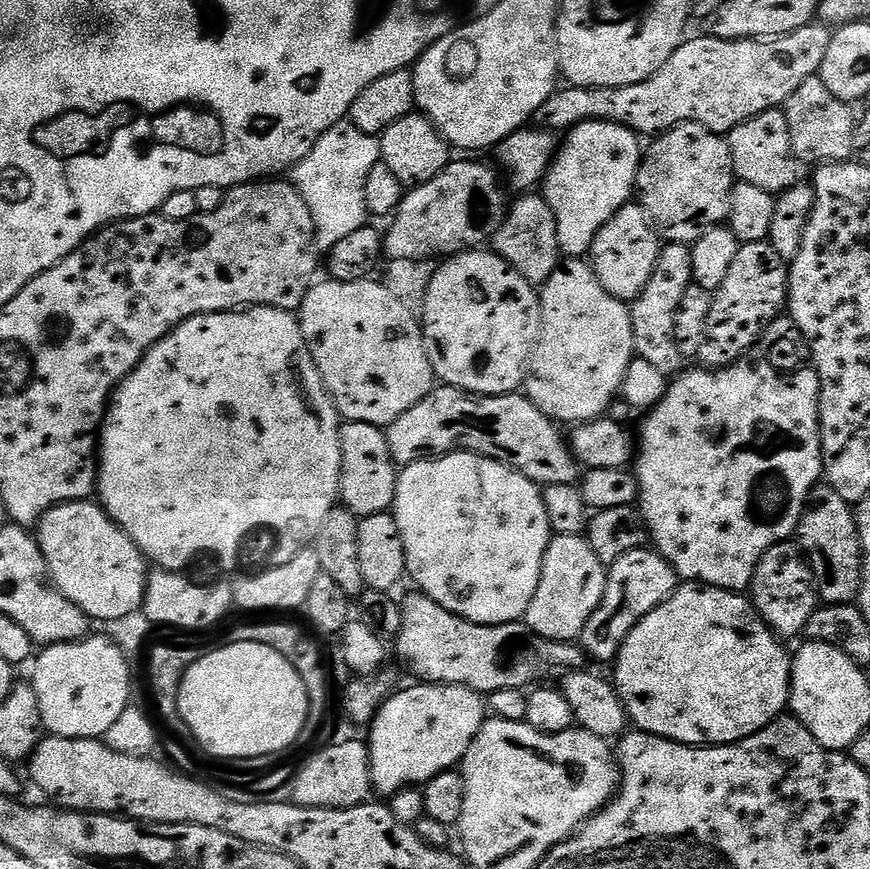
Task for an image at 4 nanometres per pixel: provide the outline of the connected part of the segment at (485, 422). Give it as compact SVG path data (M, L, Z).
M447 386L433 387L432 393L426 398L422 398L422 402L418 402L418 406L410 406L410 410L406 410L406 414L402 414L394 423L387 425L388 445L390 446L390 454L392 460L397 466L407 466L414 462L422 462L423 460L437 460L440 456L448 456L452 452L473 452L475 456L485 456L491 460L496 460L499 464L504 464L507 468L512 468L518 474L522 474L526 478L530 478L538 486L547 486L550 484L576 484L578 480L578 465L576 457L572 454L569 441L560 437L561 429L546 414L542 414L542 410L538 410L538 406L534 406L532 401L524 394L509 394L506 396L480 396L476 392L464 392L460 388L449 388Z

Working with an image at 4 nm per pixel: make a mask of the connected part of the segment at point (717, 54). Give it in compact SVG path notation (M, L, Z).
M822 24L770 40L720 40L701 34L697 40L685 39L662 67L642 82L617 88L561 87L542 102L534 120L557 134L587 120L617 124L644 138L655 138L680 124L700 124L714 133L727 134L752 116L786 104L806 78L819 73L831 37L831 29Z

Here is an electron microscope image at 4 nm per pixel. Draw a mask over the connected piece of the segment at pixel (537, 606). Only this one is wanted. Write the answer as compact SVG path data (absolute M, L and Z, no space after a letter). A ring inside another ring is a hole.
M553 535L542 562L538 590L534 590L534 598L522 618L523 623L534 634L547 640L579 641L586 622L590 622L590 614L594 614L594 610L598 610L598 602L602 602L607 577L606 566L598 562L598 554L590 550L584 536Z

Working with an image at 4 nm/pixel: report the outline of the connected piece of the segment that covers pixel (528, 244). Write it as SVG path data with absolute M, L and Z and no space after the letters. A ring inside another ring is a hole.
M524 194L513 199L502 226L491 238L490 248L514 270L518 270L526 282L533 286L543 286L562 263L558 226L543 195Z

